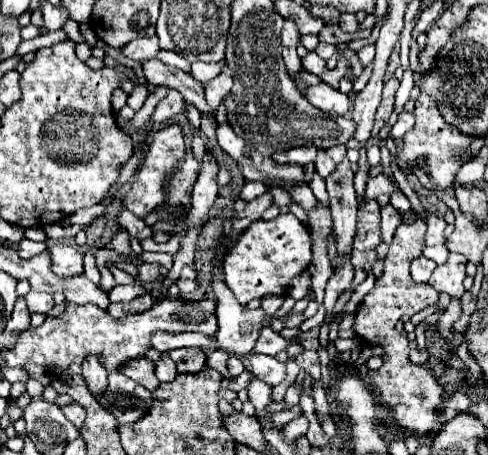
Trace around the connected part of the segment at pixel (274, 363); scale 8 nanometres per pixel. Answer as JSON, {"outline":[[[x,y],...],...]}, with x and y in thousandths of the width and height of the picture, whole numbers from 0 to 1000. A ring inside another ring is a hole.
{"outline":[[[516,778],[508,791],[496,791],[504,813],[516,813],[516,822],[525,831],[541,831],[541,840],[566,848],[574,840],[582,840],[586,826],[586,800],[566,791],[561,782],[545,782],[545,778]]]}

